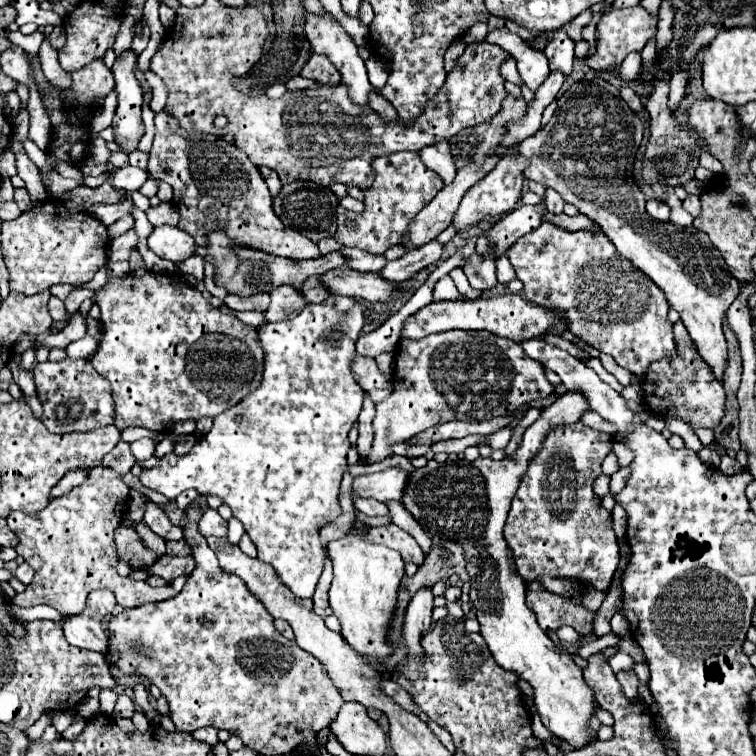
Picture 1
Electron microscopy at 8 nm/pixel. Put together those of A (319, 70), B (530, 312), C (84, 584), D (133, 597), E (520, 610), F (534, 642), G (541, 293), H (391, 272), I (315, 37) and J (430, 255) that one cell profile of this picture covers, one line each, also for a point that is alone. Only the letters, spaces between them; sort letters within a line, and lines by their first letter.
A
B
C D
E F
G
H J
I

